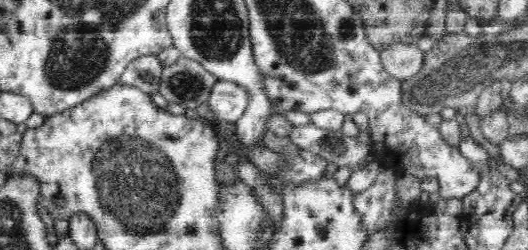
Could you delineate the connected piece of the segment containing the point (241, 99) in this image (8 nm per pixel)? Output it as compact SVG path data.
M217 80L207 104L217 121L236 123L247 107L247 92L241 86Z

